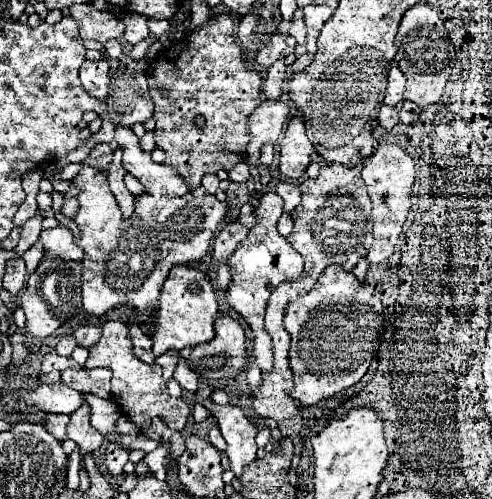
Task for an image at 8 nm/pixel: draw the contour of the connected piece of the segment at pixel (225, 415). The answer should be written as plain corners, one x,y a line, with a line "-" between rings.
204,399
202,403
218,421
222,437
228,443
226,455
230,457
230,469
234,475
242,475
242,469
256,459
256,433
258,429
244,417
244,413
234,405
216,405
212,399

